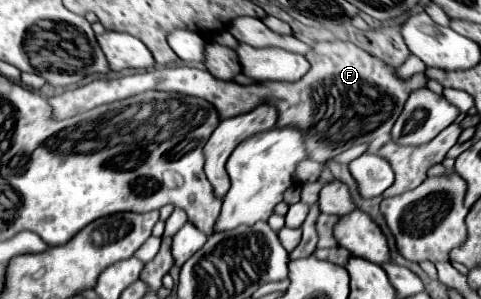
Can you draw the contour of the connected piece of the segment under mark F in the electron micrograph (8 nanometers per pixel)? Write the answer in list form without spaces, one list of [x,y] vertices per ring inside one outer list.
[[[317,42],[315,48],[307,54],[311,62],[311,70],[297,82],[263,82],[241,86],[235,82],[225,82],[211,76],[207,70],[197,70],[189,66],[177,68],[161,68],[161,70],[145,70],[139,74],[113,78],[113,80],[93,80],[81,88],[67,90],[59,96],[49,98],[53,106],[55,118],[69,118],[101,104],[111,104],[117,100],[125,100],[149,90],[161,92],[177,92],[185,96],[195,96],[211,102],[221,118],[229,118],[233,114],[243,114],[245,110],[253,110],[257,104],[273,104],[279,112],[279,126],[285,122],[293,122],[305,130],[305,144],[309,146],[309,158],[317,162],[327,162],[347,150],[353,144],[367,142],[367,152],[383,156],[389,160],[395,170],[395,182],[389,186],[383,196],[399,196],[407,190],[413,190],[427,178],[427,168],[443,162],[449,148],[457,142],[461,134],[459,124],[451,124],[441,131],[425,148],[407,148],[393,142],[389,130],[401,112],[409,90],[417,90],[417,86],[425,86],[425,74],[415,74],[411,80],[403,82],[395,76],[395,70],[385,66],[381,60],[369,56],[361,48],[351,42]]]

